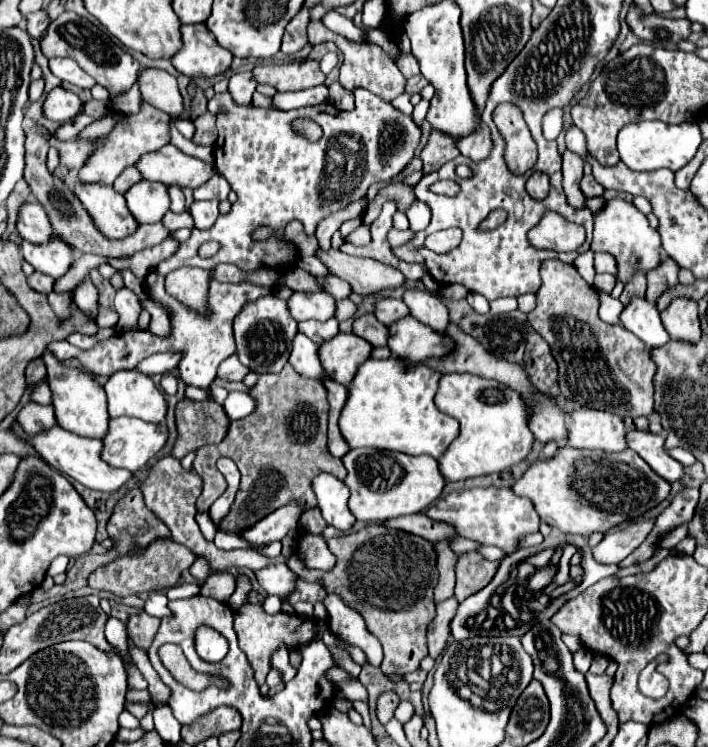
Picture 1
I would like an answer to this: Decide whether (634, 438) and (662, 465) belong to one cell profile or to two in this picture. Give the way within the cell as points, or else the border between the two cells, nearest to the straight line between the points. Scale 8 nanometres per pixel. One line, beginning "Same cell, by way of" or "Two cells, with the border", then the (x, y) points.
Same cell, by way of (652, 448)

